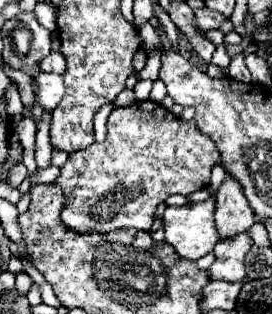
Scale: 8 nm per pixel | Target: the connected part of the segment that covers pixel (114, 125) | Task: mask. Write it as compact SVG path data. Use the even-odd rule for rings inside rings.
M141 101L129 107L113 109L107 121L107 139L103 143L93 143L83 151L71 153L67 163L61 167L61 175L55 181L67 199L67 209L63 209L61 219L67 227L79 233L93 231L95 227L97 231L115 231L121 227L149 231L159 203L173 193L189 195L207 187L211 169L219 163L221 155L215 143L211 143L211 139L207 139L195 127L195 121L183 121L153 101Z

